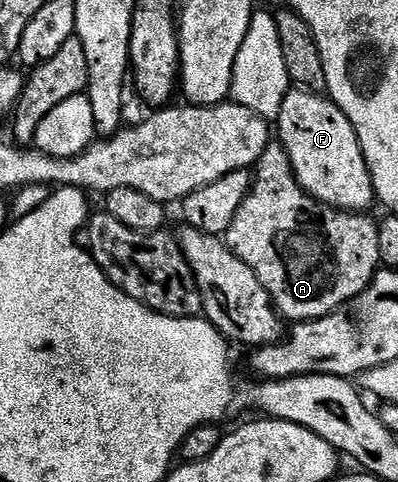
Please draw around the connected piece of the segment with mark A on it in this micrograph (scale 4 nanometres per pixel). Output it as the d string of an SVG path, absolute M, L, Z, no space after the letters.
M271 144L258 157L250 195L240 204L232 220L232 228L225 232L224 241L237 258L244 260L244 264L256 272L283 319L290 321L291 318L291 323L297 324L341 310L370 286L370 281L380 269L380 240L378 222L366 217L370 216L337 210L335 206L313 198L299 184L286 149L281 144Z

